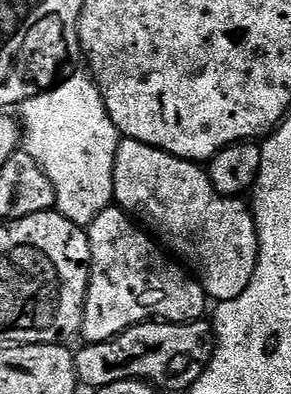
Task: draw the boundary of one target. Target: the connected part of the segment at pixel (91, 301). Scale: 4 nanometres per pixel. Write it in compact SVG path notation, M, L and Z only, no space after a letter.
M117 206L105 208L103 212L96 214L94 221L88 225L88 235L90 238L90 281L86 291L86 305L80 333L85 343L108 342L134 324L147 322L191 324L193 320L201 320L207 315L208 297L201 284L177 259L167 255L156 243L155 237L149 231L139 227L129 212L123 212Z

